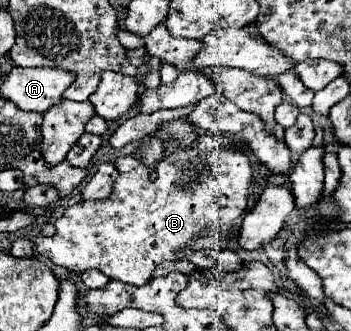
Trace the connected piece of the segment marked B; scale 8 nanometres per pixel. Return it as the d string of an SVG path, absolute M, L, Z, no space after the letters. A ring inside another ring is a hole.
M203 133L199 135L199 143L195 147L187 151L175 151L173 147L167 147L167 151L167 157L161 159L155 169L143 165L139 161L139 155L119 157L115 161L119 177L113 185L111 197L105 201L81 201L75 207L69 207L65 215L55 221L53 237L37 235L37 253L49 257L55 265L65 267L73 273L99 269L109 279L119 279L129 285L143 285L151 279L155 265L163 261L177 261L177 249L209 249L217 247L223 239L233 239L241 225L239 219L243 219L247 209L247 189L253 175L253 169L249 165L249 159L243 155L243 149L237 149L235 143L225 135ZM153 171L157 173L155 181L149 179ZM203 231L207 231L207 235L203 235L203 239L195 239Z

